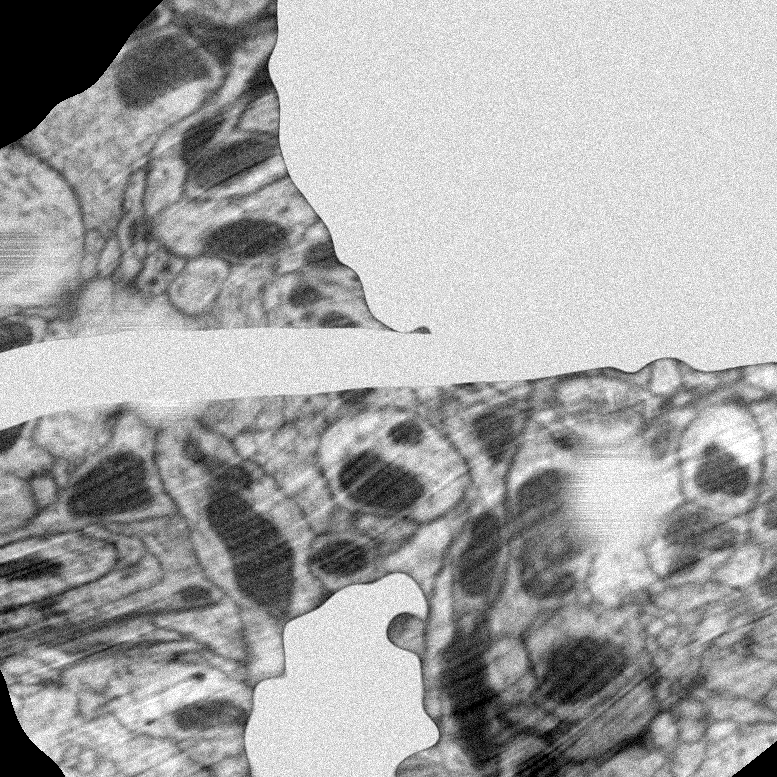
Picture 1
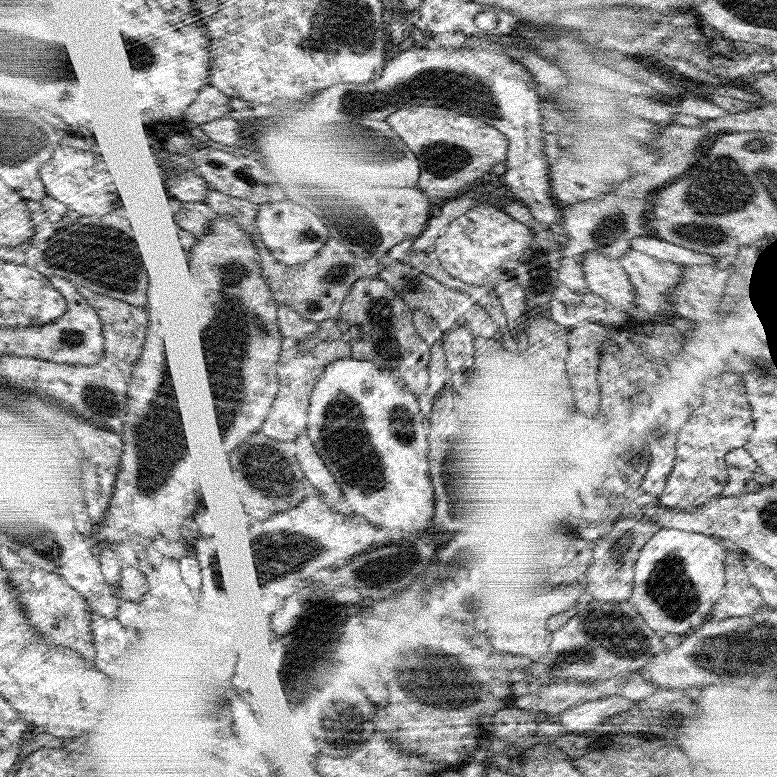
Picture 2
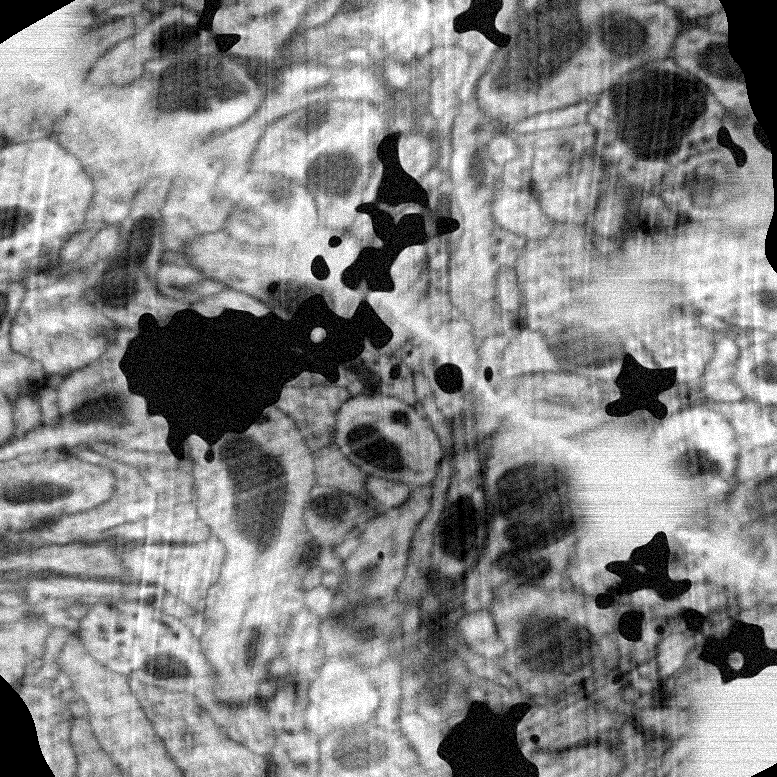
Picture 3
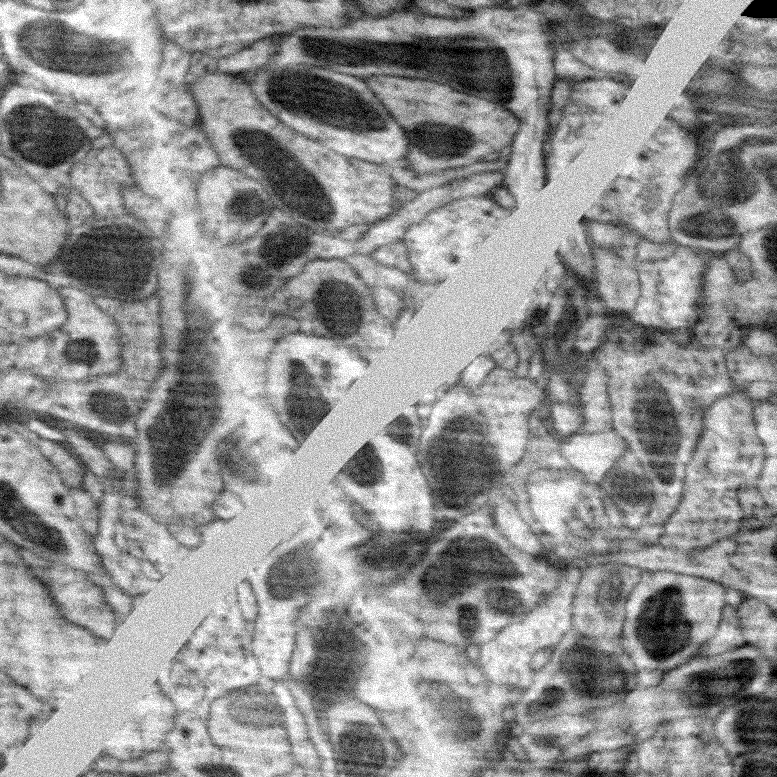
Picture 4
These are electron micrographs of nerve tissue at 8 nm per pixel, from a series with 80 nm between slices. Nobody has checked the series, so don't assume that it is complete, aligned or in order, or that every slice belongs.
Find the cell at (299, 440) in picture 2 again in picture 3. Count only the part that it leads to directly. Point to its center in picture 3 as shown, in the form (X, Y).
(390, 495)

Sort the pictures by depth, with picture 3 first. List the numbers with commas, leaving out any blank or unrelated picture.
3, 1, 2, 4

